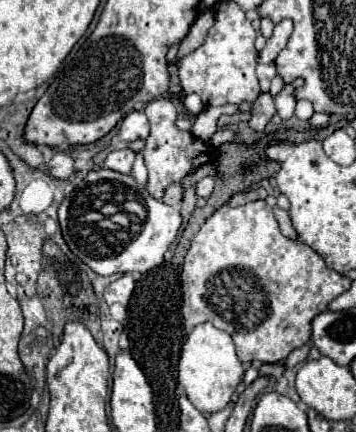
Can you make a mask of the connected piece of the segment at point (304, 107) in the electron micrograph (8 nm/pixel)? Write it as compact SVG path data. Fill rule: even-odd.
M297 101L297 107L295 107L295 117L297 119L303 119L303 121L307 121L307 119L311 119L313 117L313 105L309 103L309 101Z

